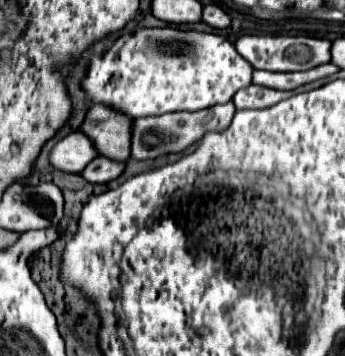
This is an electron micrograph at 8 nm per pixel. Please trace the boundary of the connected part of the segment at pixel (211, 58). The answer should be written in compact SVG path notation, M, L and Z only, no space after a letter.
M139 28L137 34L127 34L127 36L121 36L113 46L111 50L105 54L105 56L99 56L99 58L91 58L91 64L89 64L89 74L85 78L85 92L95 100L95 102L101 102L101 104L107 104L107 106L113 106L133 118L141 118L141 116L161 116L161 114L167 114L167 112L177 112L177 110L203 110L203 108L209 108L213 104L225 104L229 102L237 90L241 88L247 88L249 84L253 82L253 66L243 58L239 56L239 52L235 50L235 46L223 38L223 36L217 36L217 34L205 34L205 32L195 32L195 30L179 30L179 28Z

